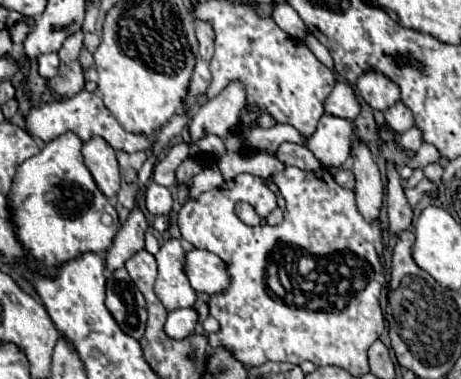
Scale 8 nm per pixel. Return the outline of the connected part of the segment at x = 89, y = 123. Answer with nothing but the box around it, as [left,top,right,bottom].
[27,91,155,153]

